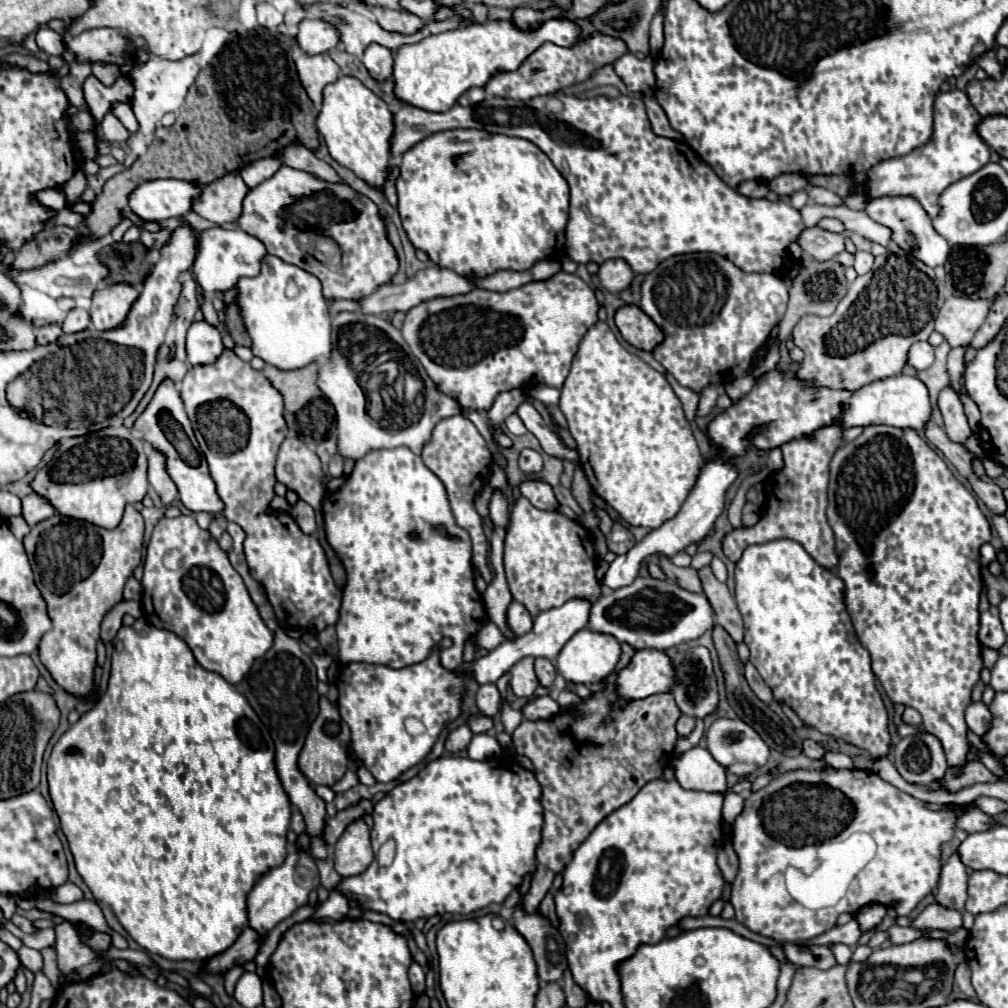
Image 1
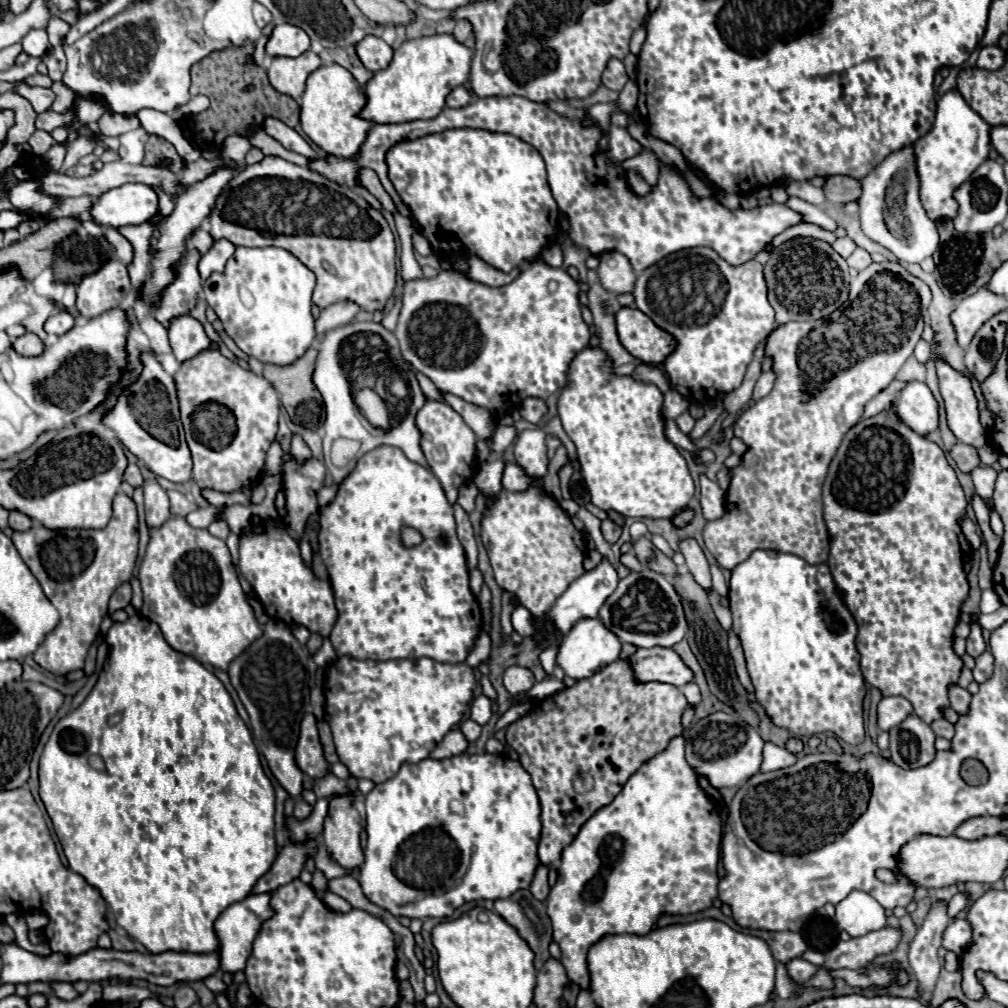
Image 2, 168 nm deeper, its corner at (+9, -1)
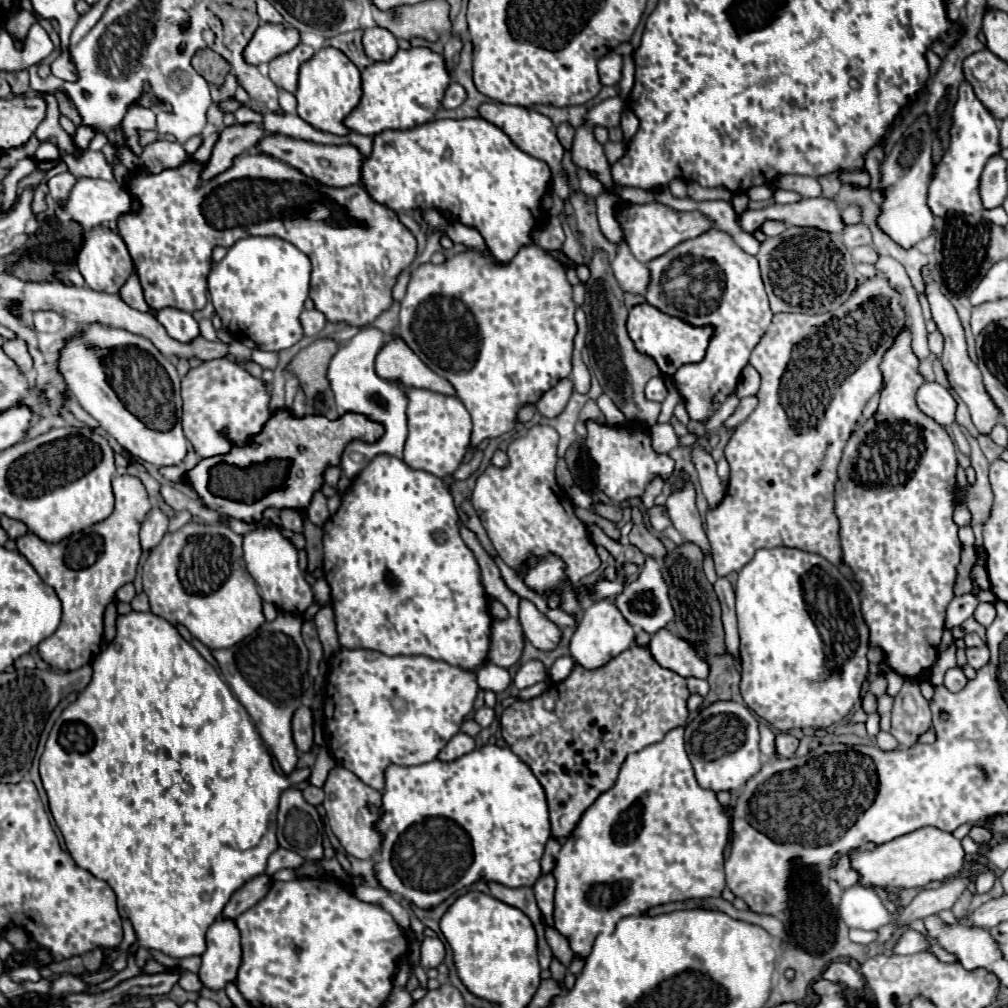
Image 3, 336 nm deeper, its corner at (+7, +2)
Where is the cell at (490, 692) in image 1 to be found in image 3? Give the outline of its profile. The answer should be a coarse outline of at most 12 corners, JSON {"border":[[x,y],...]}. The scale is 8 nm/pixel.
{"border":[[484,706],[474,712],[482,728],[488,728],[494,720],[494,710]]}

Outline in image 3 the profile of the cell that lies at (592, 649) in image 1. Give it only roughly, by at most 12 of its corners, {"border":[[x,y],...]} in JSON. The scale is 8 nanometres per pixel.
{"border":[[598,600],[570,640],[584,668],[600,668],[634,644],[614,600]]}

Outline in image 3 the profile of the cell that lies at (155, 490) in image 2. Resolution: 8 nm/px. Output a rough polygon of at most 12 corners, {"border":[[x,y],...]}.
{"border":[[152,508],[140,530],[142,550],[160,544],[168,518]]}

